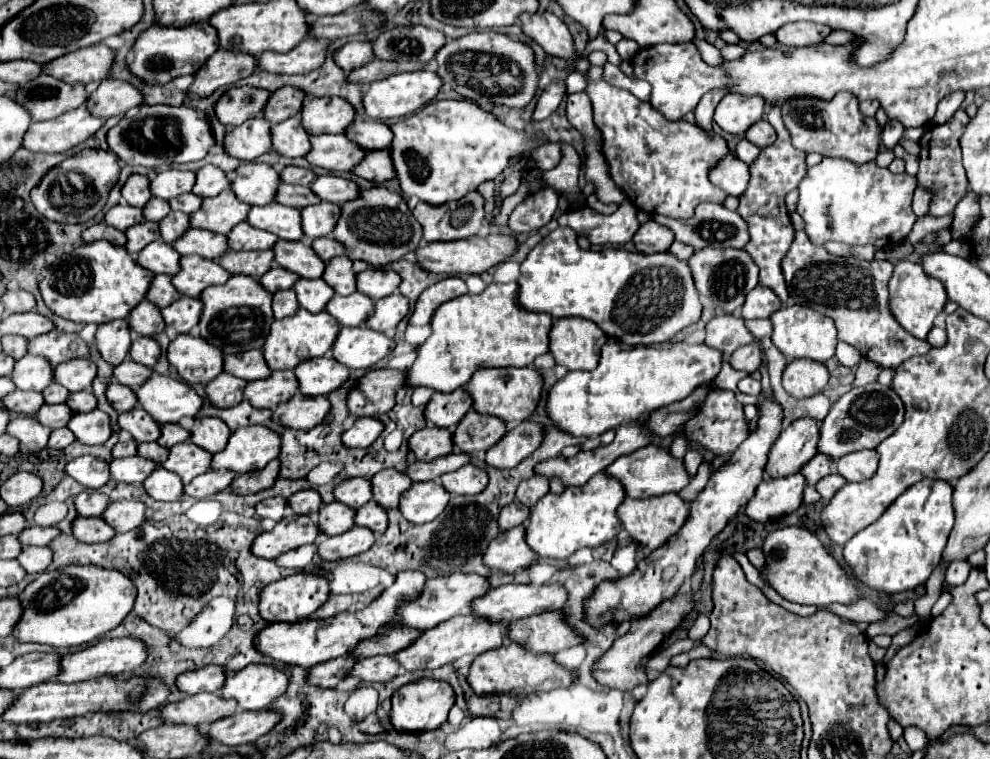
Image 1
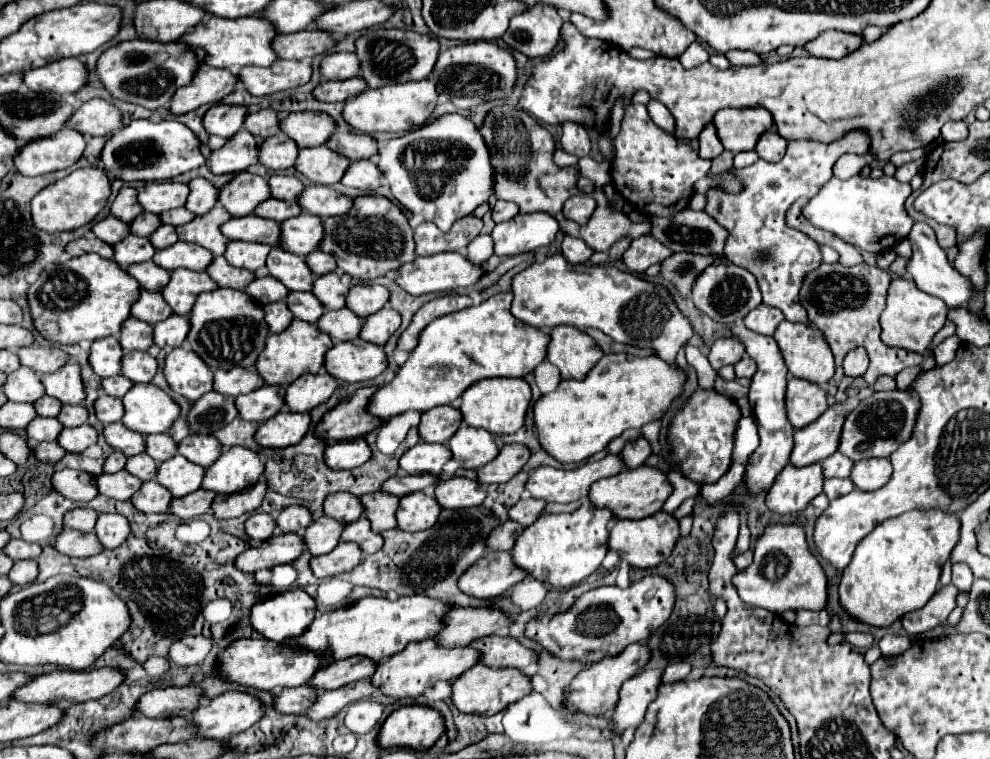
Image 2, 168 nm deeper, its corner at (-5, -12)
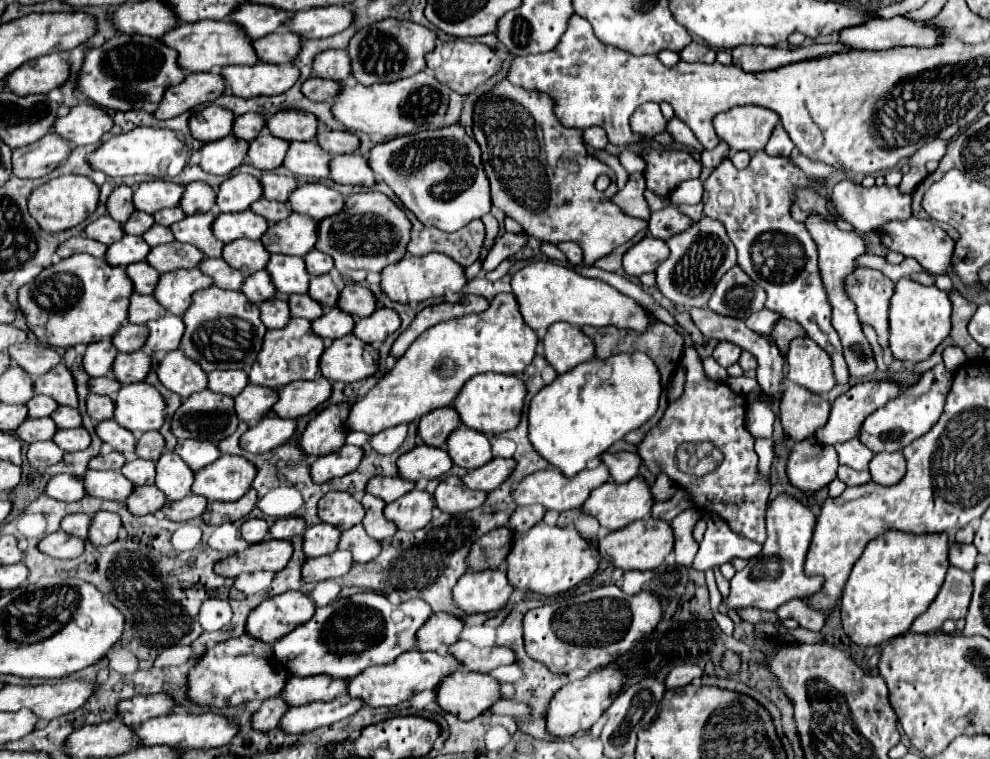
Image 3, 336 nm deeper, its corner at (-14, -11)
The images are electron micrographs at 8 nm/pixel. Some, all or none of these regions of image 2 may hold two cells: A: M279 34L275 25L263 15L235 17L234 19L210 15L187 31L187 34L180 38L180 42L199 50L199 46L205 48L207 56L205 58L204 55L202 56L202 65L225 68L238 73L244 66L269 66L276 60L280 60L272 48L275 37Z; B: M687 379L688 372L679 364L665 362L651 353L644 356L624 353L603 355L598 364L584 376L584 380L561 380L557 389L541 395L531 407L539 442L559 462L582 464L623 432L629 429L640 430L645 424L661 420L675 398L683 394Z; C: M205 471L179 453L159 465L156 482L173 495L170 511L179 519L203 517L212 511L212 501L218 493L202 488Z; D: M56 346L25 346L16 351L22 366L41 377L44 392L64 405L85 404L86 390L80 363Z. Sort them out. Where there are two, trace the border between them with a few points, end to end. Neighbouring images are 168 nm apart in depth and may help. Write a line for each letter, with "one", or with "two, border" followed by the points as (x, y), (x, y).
A: one
B: one
C: two, border (201, 488), (191, 491), (186, 495), (173, 498)
D: two, border (73, 361), (65, 363), (55, 371), (40, 375)

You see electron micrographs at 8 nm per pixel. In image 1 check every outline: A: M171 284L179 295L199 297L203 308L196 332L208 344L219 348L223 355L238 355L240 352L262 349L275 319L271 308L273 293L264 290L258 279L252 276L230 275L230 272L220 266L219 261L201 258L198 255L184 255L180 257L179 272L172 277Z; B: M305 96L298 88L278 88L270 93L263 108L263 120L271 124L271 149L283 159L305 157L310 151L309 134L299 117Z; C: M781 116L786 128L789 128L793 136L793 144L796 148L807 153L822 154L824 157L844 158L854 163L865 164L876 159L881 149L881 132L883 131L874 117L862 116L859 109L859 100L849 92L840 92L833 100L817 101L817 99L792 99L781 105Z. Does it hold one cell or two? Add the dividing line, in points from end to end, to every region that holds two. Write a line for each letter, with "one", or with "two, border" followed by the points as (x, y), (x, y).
A: two, border (230, 275), (223, 283), (208, 285), (199, 296)
B: two, border (298, 115), (291, 115), (271, 125)
C: one

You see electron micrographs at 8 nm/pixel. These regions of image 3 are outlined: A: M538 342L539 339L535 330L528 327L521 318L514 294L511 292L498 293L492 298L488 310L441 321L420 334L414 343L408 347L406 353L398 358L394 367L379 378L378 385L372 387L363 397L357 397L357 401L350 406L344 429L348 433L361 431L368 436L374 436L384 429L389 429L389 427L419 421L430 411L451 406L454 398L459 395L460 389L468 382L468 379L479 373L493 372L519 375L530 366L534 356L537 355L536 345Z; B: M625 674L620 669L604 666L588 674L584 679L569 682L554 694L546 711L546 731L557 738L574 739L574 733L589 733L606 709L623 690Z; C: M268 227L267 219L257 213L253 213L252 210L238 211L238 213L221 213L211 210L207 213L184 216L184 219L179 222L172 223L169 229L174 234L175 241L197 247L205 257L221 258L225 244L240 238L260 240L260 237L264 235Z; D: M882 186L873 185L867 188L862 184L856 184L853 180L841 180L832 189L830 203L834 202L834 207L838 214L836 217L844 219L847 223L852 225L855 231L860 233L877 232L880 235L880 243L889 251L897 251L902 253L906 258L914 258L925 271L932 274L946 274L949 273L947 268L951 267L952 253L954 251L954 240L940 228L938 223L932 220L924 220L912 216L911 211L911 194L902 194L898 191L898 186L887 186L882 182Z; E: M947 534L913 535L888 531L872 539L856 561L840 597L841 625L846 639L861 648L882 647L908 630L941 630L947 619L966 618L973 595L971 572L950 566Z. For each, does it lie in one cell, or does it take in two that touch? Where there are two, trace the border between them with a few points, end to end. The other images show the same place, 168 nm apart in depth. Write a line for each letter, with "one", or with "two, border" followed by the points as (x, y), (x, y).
A: one
B: one
C: two, border (217, 211), (211, 222), (211, 231), (224, 244)
D: two, border (911, 216), (888, 221), (878, 231)
E: two, border (949, 565), (938, 593), (930, 605), (911, 623), (911, 629)

